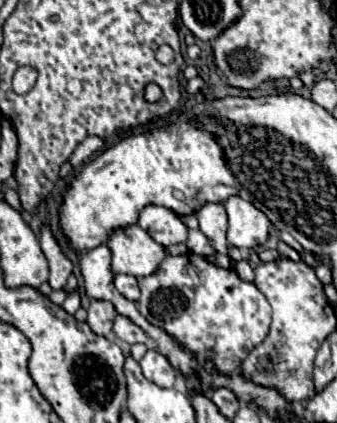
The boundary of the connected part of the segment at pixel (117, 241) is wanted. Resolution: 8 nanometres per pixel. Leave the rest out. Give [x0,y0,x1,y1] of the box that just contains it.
[107,225,167,277]

